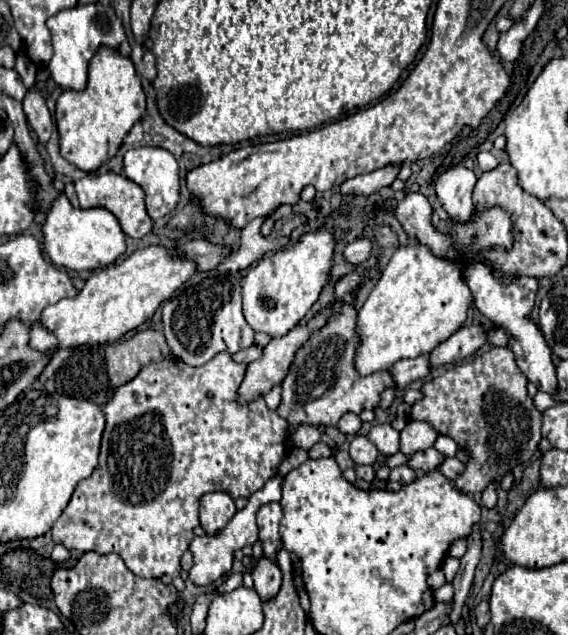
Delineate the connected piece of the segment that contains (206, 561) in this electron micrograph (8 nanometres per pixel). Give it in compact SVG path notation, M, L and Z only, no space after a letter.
M273 476L273 478L263 486L263 490L259 490L259 492L255 492L255 494L249 496L247 506L245 506L243 510L239 510L239 512L231 518L231 522L229 522L223 530L219 530L217 534L211 534L211 536L205 534L205 536L195 536L195 538L193 538L191 548L189 548L191 554L193 554L193 558L195 558L195 564L193 564L191 572L189 572L189 578L191 578L193 584L197 584L197 586L209 586L209 584L213 584L213 582L219 580L223 574L231 572L233 554L235 554L237 548L243 548L243 546L247 546L247 544L253 546L253 544L257 542L255 514L257 514L257 510L259 510L263 504L279 502L279 500L281 500L281 482L283 482L281 476Z

